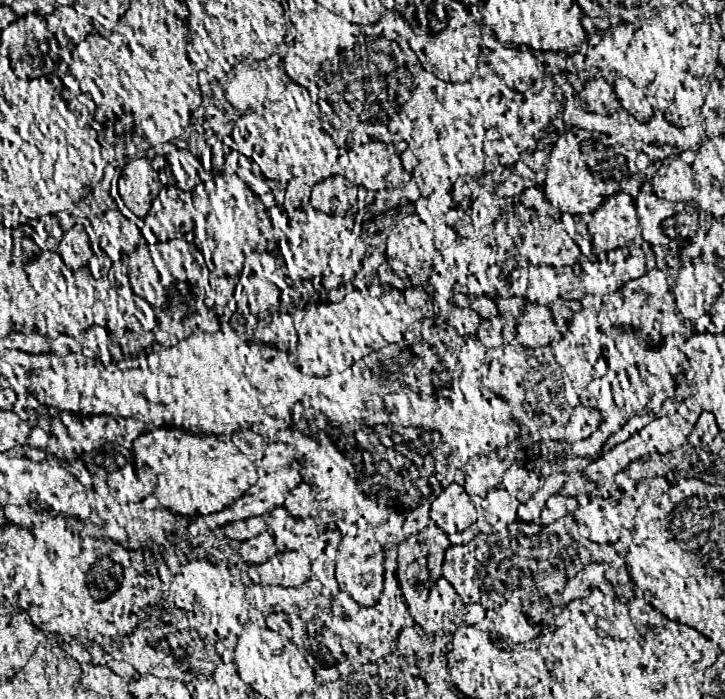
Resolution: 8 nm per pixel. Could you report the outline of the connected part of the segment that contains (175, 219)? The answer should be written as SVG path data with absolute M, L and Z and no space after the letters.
M161 187L159 195L155 197L149 213L143 217L143 219L136 220L141 235L145 239L144 242L151 245L156 242L169 241L169 239L179 239L183 237L190 244L193 243L193 221L191 215L189 215L189 209L185 205L185 201L181 199L181 191L177 187Z

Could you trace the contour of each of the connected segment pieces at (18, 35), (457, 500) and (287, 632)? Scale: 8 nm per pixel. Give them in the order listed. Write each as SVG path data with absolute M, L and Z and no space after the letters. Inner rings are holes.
M29 13L21 19L17 19L13 25L5 27L1 31L1 43L9 49L9 59L13 65L13 71L21 79L49 79L49 83L61 91L63 89L63 77L69 71L71 51L63 49L53 33L47 29L45 17L39 13Z
M449 483L431 503L429 519L445 535L467 531L475 523L475 505L461 485Z
M269 613L265 617L267 621L267 627L281 633L283 637L291 637L291 629L289 629L289 623L287 623L287 615L285 613Z

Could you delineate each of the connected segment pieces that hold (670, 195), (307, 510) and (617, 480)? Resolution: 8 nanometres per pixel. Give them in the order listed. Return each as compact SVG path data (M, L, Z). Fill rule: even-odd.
M677 155L663 159L663 165L651 179L653 195L663 201L691 201L695 197L691 165L683 163Z
M303 481L285 499L285 507L295 517L307 517L307 515L311 515L313 513L313 503L315 503L315 493L313 493L311 485L307 485Z
M617 471L615 477L613 477L613 483L615 483L619 489L623 489L625 493L629 493L629 491L635 487L635 483L629 479L629 475L627 475L625 471Z

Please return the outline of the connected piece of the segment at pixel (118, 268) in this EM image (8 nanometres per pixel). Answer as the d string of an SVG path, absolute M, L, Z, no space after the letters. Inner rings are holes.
M115 261L111 267L111 277L117 285L129 285L129 277L127 277L127 265L123 261Z

